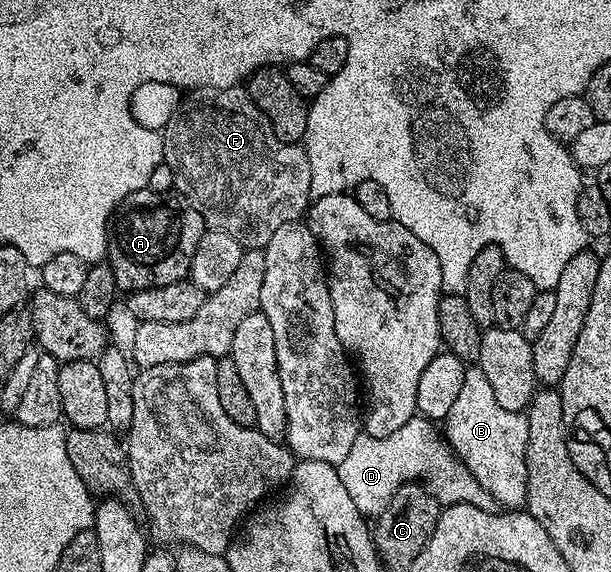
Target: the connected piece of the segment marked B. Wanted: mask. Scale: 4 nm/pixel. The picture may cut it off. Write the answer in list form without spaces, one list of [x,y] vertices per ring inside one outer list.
[[[477,365],[466,368],[465,380],[461,385],[460,394],[457,395],[452,410],[449,411],[449,415],[443,422],[443,435],[460,460],[498,504],[515,509],[526,502],[528,483],[528,421],[526,414],[505,410],[501,403],[497,402],[489,379],[485,378],[484,372]]]

